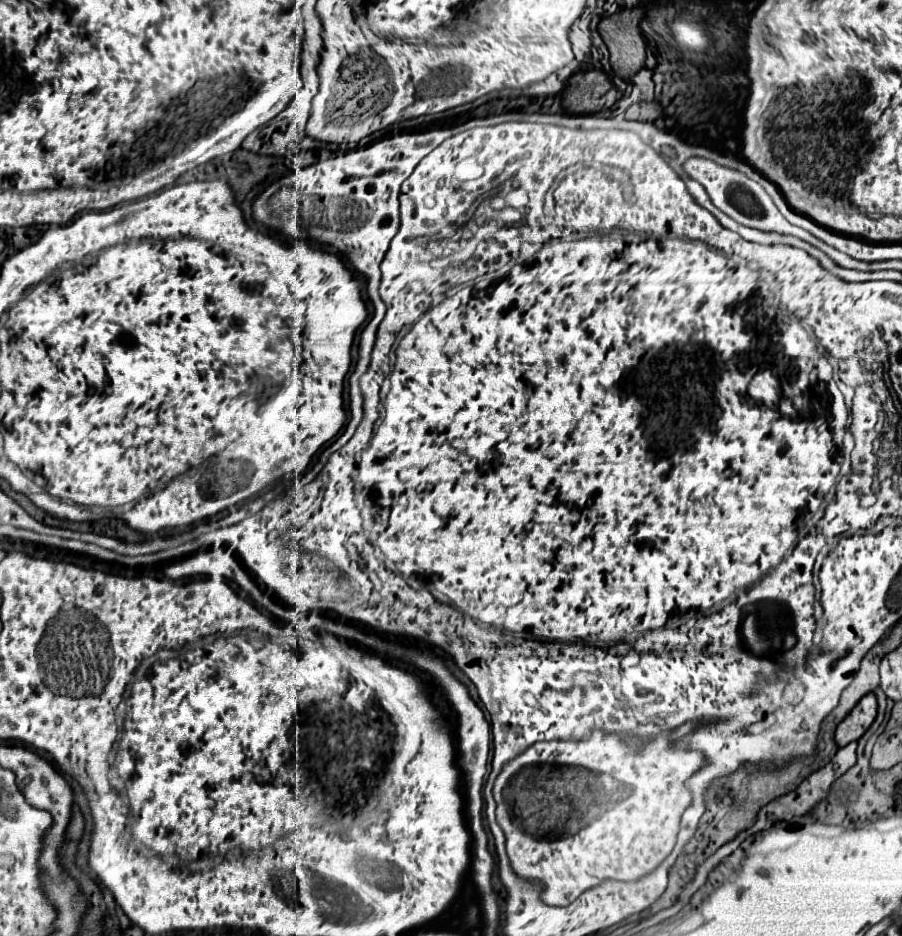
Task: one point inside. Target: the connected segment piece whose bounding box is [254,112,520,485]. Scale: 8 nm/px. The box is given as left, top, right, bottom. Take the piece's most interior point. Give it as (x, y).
(369, 200)

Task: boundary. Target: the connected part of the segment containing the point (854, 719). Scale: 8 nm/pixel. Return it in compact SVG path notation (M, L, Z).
M870 692L866 694L852 712L838 724L834 740L838 746L846 746L852 740L858 740L874 722L876 718L876 696Z

